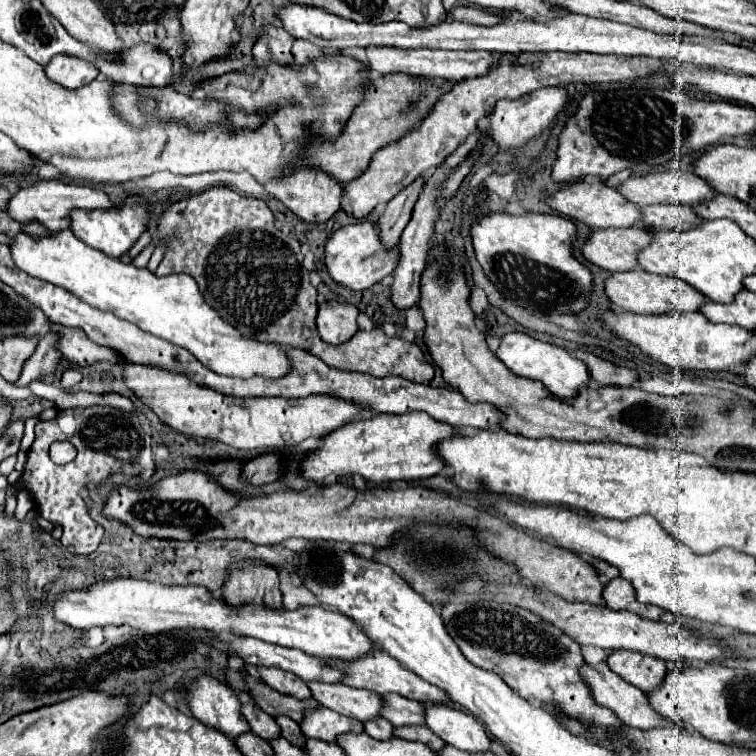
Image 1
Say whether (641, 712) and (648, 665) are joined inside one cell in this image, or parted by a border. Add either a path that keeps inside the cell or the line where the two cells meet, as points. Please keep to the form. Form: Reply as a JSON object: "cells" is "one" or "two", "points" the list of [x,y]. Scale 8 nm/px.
{"cells":"two","points":[[606,661],[608,666],[620,678],[633,684],[636,688],[640,688],[647,695]]}

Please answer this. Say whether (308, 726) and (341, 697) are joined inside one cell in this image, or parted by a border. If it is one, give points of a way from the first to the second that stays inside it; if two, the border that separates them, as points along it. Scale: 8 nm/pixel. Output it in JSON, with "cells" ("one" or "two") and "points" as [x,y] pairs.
{"cells":"two","points":[[323,707],[329,708],[330,710],[334,710],[334,712],[337,712],[338,714],[343,714],[344,716],[356,718],[357,721],[364,723]]}

